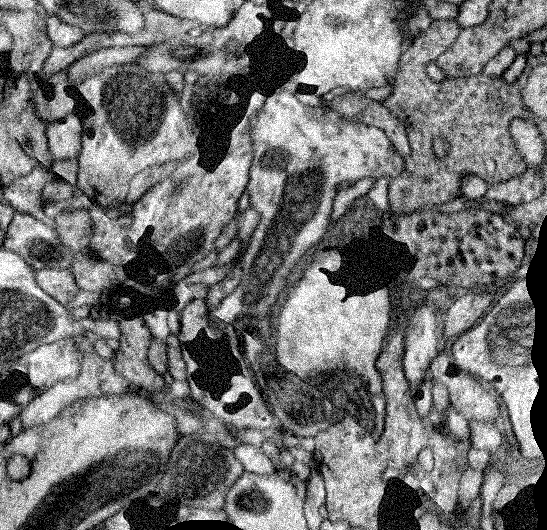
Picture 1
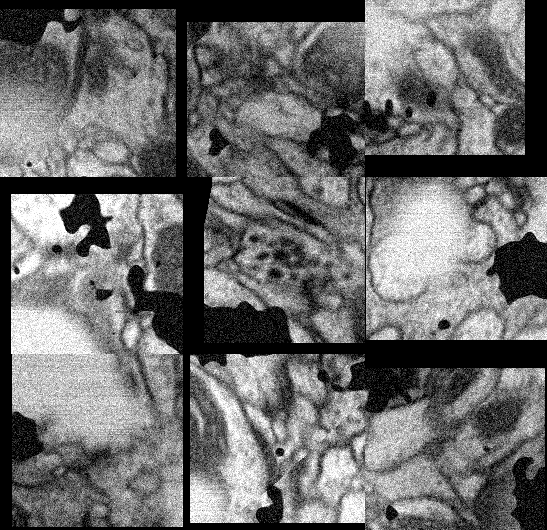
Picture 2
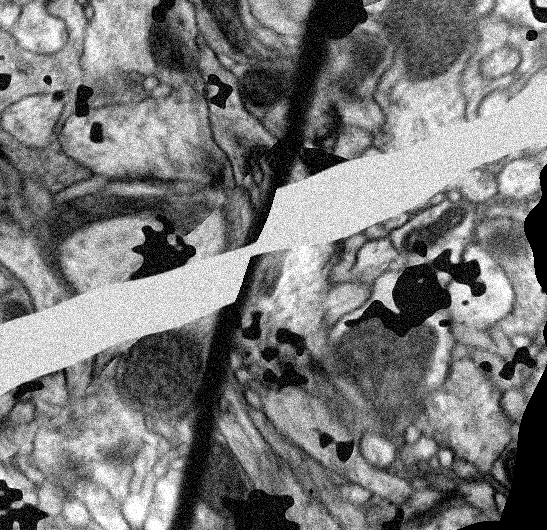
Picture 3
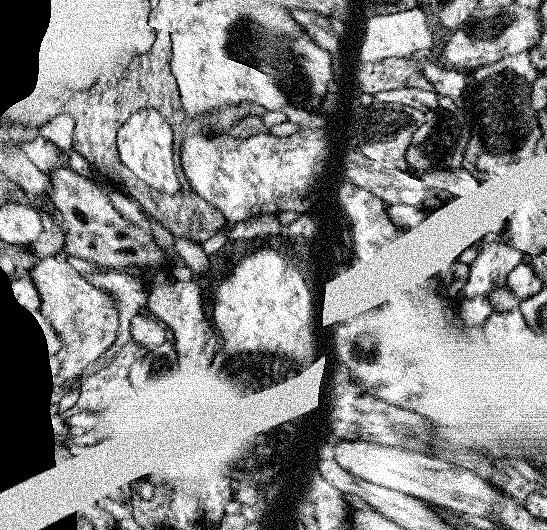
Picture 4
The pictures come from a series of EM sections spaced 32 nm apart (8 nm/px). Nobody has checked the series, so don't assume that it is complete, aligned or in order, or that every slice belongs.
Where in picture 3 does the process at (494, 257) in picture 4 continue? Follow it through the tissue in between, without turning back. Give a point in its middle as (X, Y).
(351, 142)

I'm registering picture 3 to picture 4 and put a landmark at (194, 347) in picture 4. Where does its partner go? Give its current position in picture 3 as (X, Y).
(48, 298)

